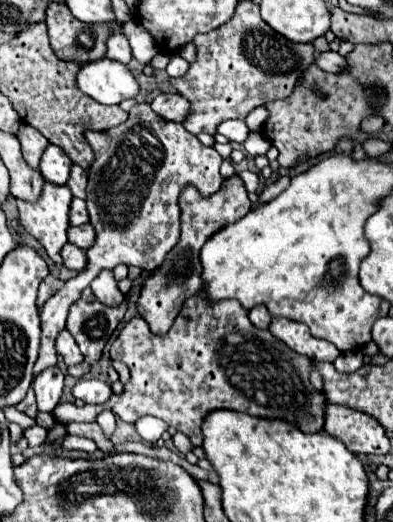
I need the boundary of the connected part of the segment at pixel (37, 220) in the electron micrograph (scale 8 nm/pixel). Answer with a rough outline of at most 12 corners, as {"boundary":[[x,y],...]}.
{"boundary":[[45,182],[35,202],[17,200],[23,228],[61,264],[73,194]]}

